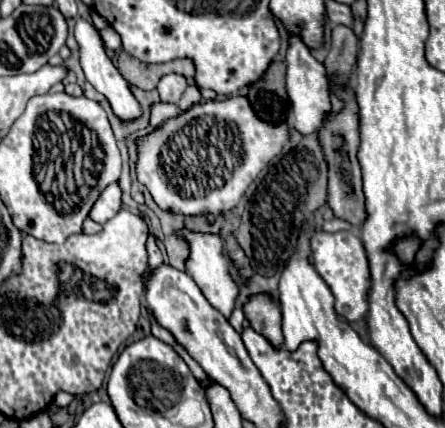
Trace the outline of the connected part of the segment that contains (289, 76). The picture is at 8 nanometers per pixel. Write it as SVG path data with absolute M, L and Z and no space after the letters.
M296 33L292 35L292 39L288 41L288 51L286 51L286 89L288 89L288 97L292 101L292 113L294 113L294 129L300 131L302 135L310 135L314 133L322 119L324 113L330 111L332 103L330 103L330 93L328 93L328 81L326 81L326 69L320 61L316 61L310 53L310 49L306 47L306 43L302 41L302 37Z

